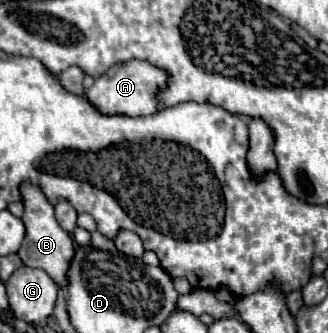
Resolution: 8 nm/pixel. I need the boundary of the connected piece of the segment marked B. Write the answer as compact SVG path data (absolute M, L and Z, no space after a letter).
M23 184L21 186L21 196L23 196L23 204L25 204L25 212L23 212L23 222L27 228L25 240L19 248L19 258L23 260L25 266L29 268L41 268L45 270L59 288L67 290L69 286L69 266L71 260L75 256L75 248L73 248L73 238L69 234L65 234L65 230L61 230L61 226L55 220L53 214L53 206L45 200L45 196L41 194L41 190L33 184Z

